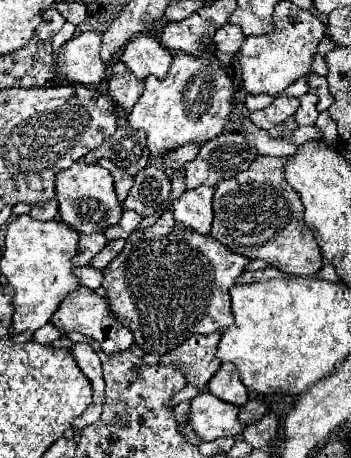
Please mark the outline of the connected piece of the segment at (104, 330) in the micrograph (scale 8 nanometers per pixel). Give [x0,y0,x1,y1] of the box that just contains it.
[50,286,132,356]

